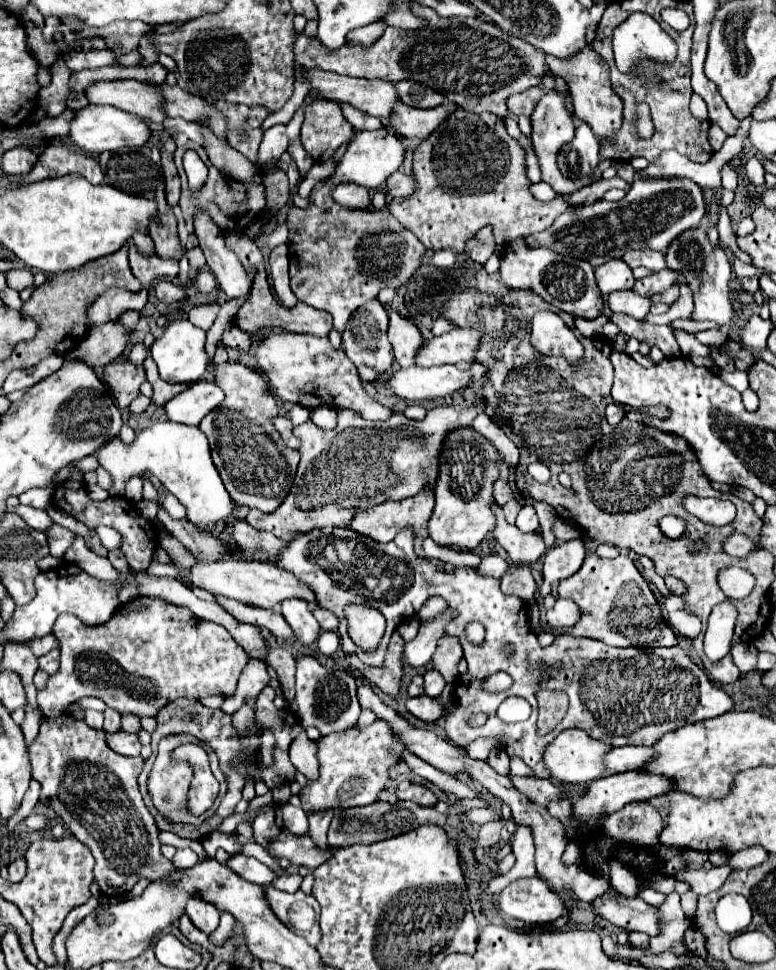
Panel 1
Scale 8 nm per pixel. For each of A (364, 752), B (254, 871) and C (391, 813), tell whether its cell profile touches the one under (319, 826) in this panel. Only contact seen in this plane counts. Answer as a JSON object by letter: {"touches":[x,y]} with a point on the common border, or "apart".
{"A":{"touches":[322,812]},"B":"apart","C":{"touches":[327,832]}}

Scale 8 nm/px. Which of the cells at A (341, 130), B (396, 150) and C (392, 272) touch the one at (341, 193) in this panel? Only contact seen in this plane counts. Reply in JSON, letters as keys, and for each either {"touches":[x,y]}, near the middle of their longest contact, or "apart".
{"A":"apart","B":{"touches":[353,184]},"C":{"touches":[345,207]}}

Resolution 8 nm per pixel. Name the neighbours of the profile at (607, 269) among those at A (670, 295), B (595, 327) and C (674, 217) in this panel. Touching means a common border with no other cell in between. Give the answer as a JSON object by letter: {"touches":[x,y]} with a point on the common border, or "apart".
{"A":"apart","B":"apart","C":{"touches":[607,261]}}

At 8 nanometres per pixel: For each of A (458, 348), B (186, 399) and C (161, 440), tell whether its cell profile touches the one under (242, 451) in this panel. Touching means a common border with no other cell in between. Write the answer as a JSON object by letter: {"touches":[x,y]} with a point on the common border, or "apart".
{"A":"apart","B":{"touches":[217,405]},"C":{"touches":[216,467]}}

